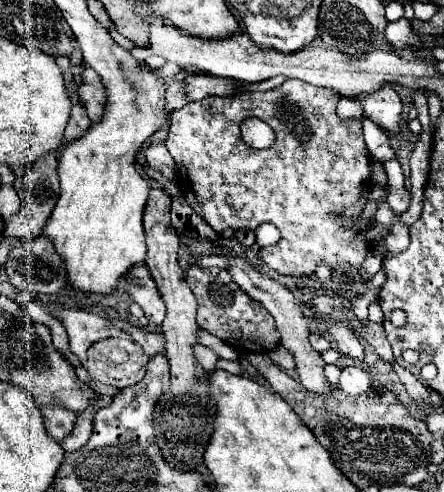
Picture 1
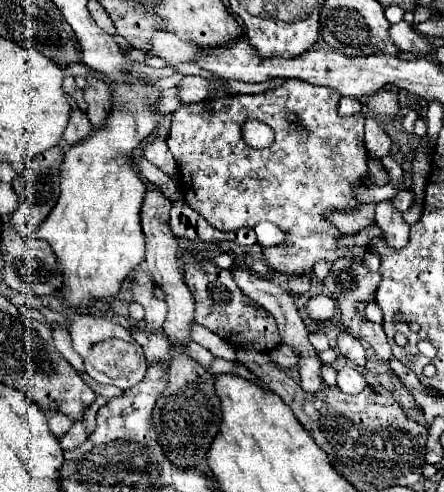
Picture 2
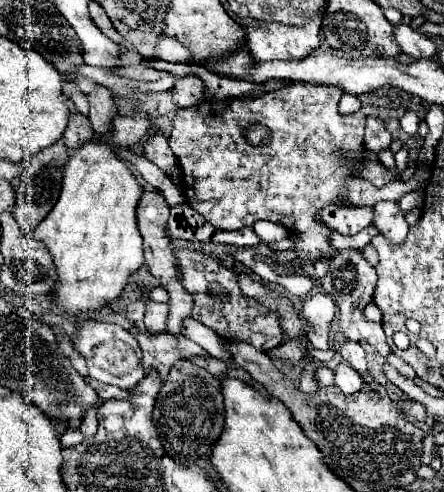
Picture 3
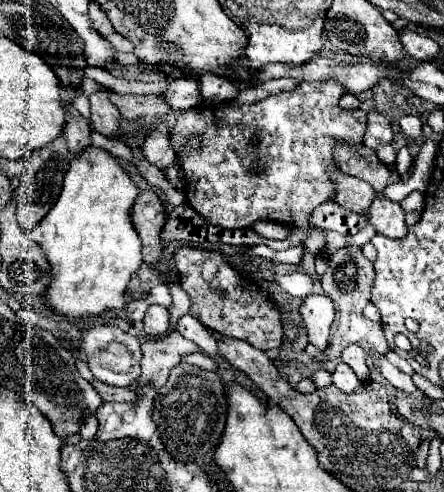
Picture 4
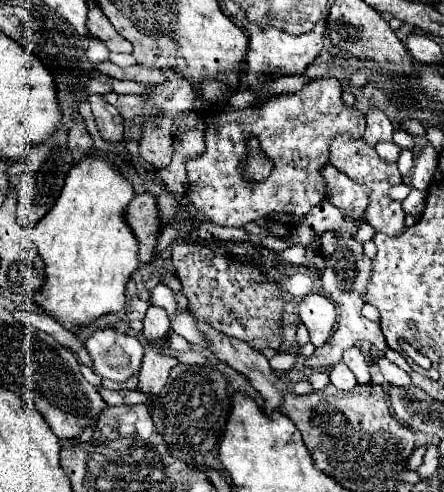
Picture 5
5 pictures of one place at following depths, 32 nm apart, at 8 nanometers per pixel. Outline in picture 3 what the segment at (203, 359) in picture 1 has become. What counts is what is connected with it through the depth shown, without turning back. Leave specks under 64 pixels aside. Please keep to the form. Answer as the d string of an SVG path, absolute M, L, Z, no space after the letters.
M136 334L136 340L144 352L144 372L146 376L150 372L156 372L160 382L166 382L166 376L172 368L172 364L180 358L188 356L204 356L210 358L196 342L184 338L184 336L172 336L172 334Z

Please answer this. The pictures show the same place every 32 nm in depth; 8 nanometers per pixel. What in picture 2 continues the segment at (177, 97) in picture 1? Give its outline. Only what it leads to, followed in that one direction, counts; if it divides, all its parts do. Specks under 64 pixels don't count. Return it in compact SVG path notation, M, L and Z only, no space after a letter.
M168 88L166 92L160 94L160 106L156 106L156 112L160 112L160 114L172 114L172 112L176 112L180 106L182 106L182 104L180 104L178 98L176 98L176 88Z

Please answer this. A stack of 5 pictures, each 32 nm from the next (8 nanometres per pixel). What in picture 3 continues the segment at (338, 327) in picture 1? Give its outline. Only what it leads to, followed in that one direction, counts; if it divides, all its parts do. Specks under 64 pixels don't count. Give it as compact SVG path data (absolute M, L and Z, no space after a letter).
M346 342L340 354L358 374L366 374L366 352L358 342Z

